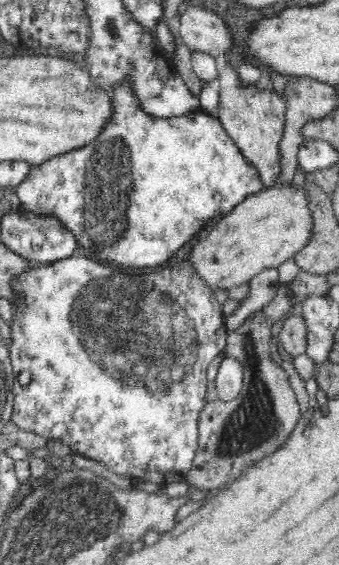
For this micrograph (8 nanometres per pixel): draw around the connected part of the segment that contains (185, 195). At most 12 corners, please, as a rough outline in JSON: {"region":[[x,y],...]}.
{"region":[[124,85],[23,208],[93,260],[161,265],[267,188],[216,115]]}

